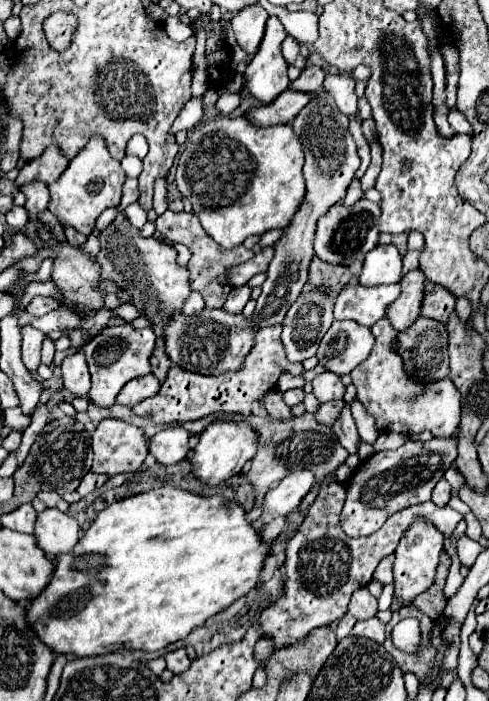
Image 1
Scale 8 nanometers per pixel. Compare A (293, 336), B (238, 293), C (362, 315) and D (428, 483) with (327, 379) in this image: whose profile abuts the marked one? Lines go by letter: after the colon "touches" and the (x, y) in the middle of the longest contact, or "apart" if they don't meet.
A: apart
B: apart
C: apart
D: apart

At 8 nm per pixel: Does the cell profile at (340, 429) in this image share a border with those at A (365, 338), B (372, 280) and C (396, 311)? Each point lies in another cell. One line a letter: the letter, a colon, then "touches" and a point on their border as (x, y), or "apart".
A: apart
B: apart
C: apart

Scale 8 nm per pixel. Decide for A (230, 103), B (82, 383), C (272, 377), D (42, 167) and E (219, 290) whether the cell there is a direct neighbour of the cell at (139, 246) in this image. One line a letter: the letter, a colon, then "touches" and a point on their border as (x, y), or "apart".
A: apart
B: apart
C: touches (166, 375)
D: apart
E: touches (188, 277)

